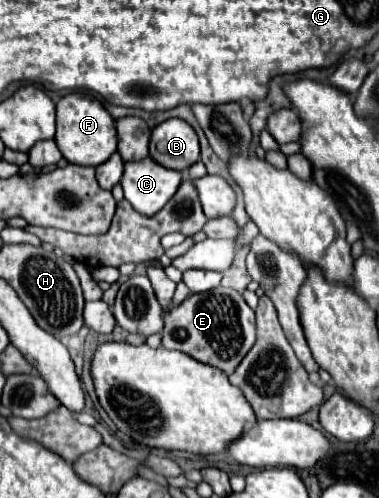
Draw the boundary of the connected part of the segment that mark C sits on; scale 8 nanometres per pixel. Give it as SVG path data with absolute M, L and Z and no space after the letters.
M145 157L143 161L125 163L121 187L125 199L141 215L155 215L175 195L181 185L181 173L163 169L163 165Z

